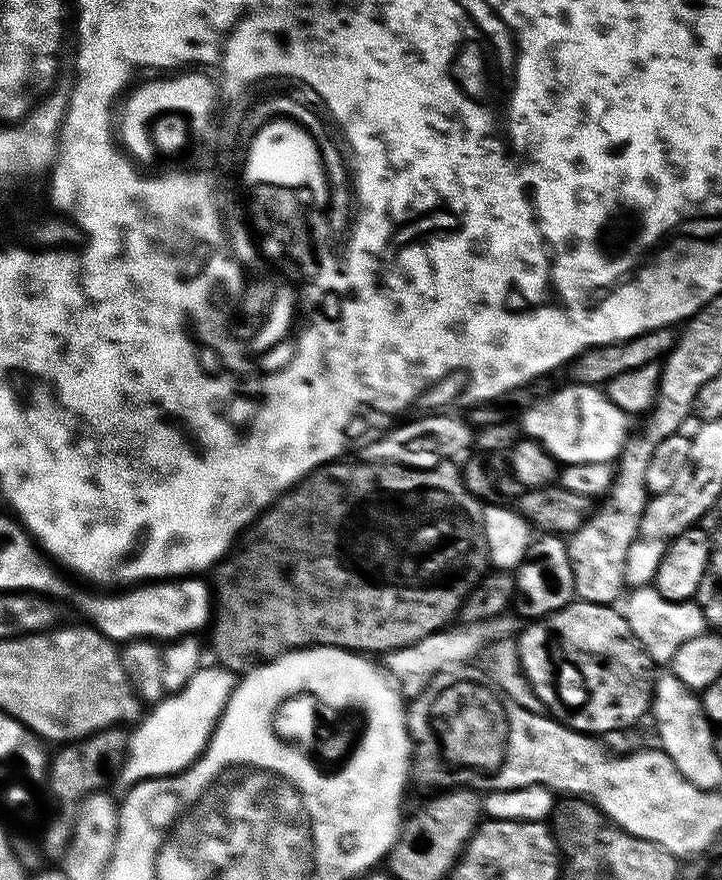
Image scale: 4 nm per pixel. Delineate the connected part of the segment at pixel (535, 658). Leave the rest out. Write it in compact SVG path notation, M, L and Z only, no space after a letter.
M576 598L567 603L564 607L556 611L549 611L543 618L537 619L537 624L529 623L524 631L518 637L520 649L520 667L525 678L529 682L529 686L537 694L549 713L561 725L567 725L576 732L587 734L599 734L598 732L612 732L615 728L624 728L627 724L632 724L644 711L649 711L652 704L653 683L654 683L654 669L648 664L643 664L646 660L646 652L641 643L636 639L635 634L631 632L630 626L627 624L625 613L611 603L599 603L595 599L581 599Z

